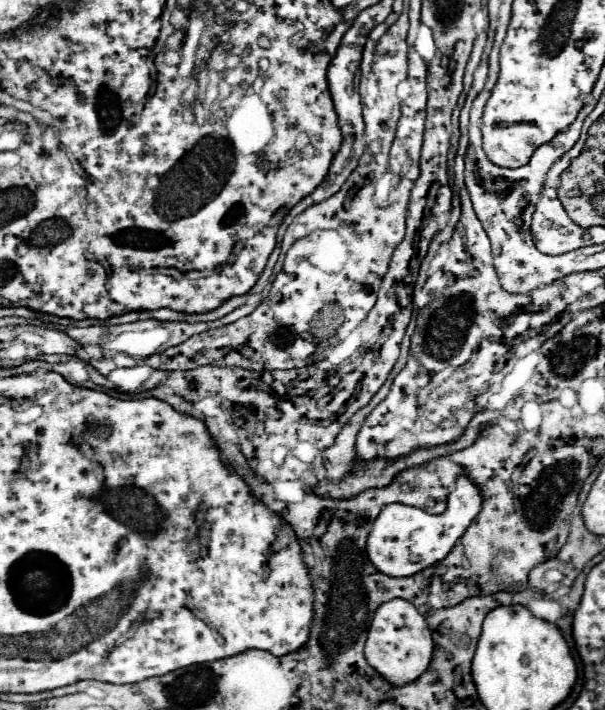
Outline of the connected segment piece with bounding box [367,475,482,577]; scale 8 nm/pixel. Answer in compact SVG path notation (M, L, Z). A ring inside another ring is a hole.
M462 475L447 499L446 510L439 515L429 515L417 507L393 503L385 505L375 519L367 537L367 555L377 570L391 577L414 575L447 557L459 537L481 510L482 499L479 489Z

